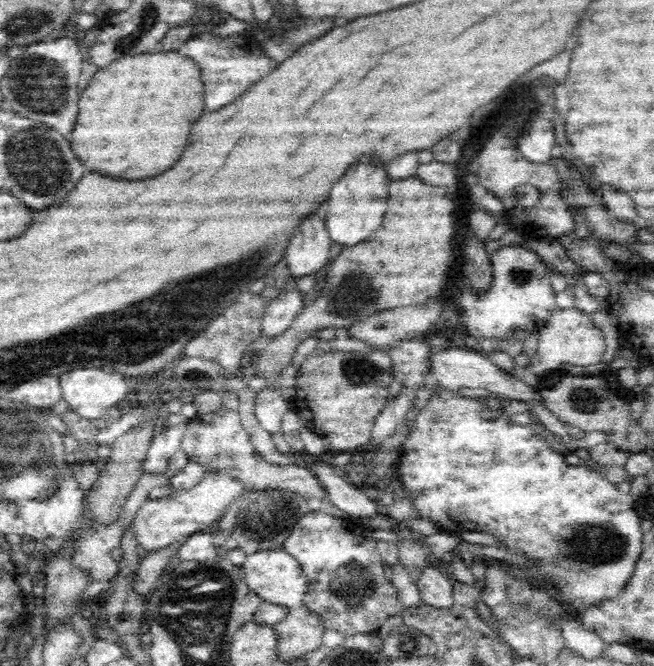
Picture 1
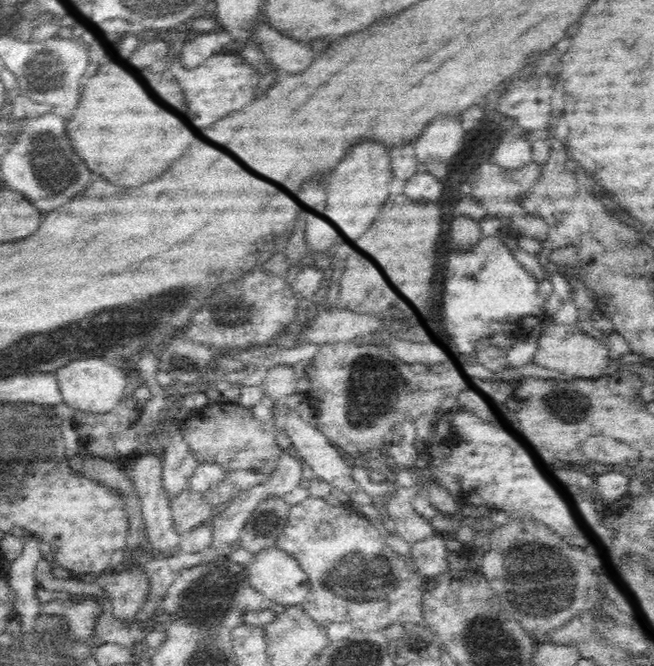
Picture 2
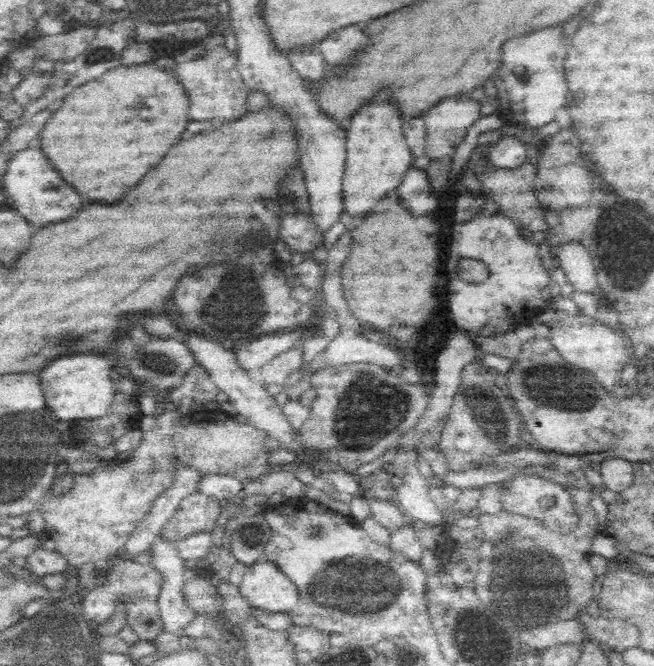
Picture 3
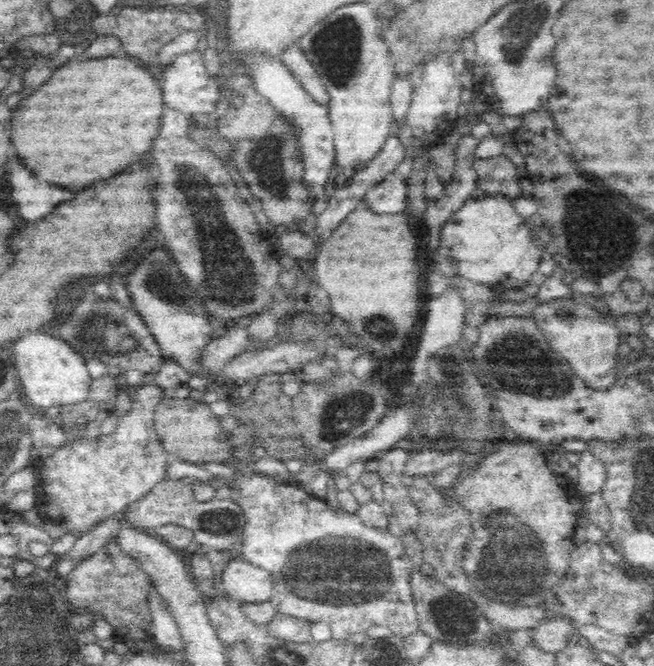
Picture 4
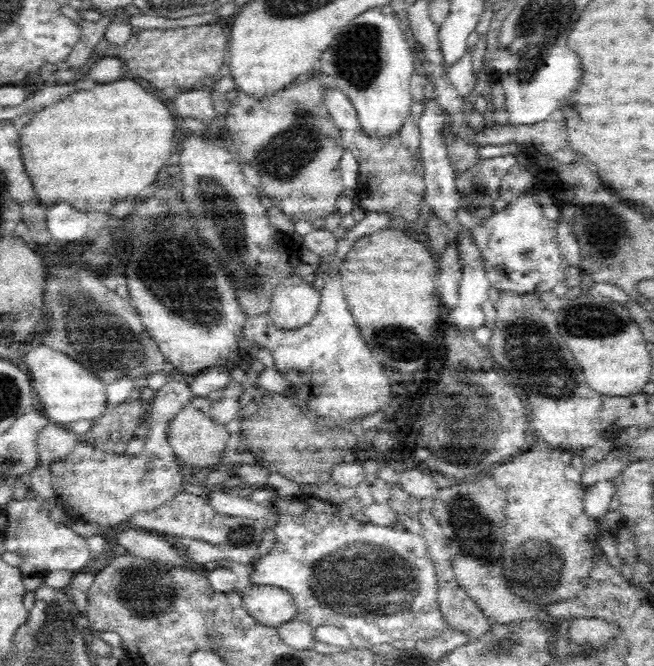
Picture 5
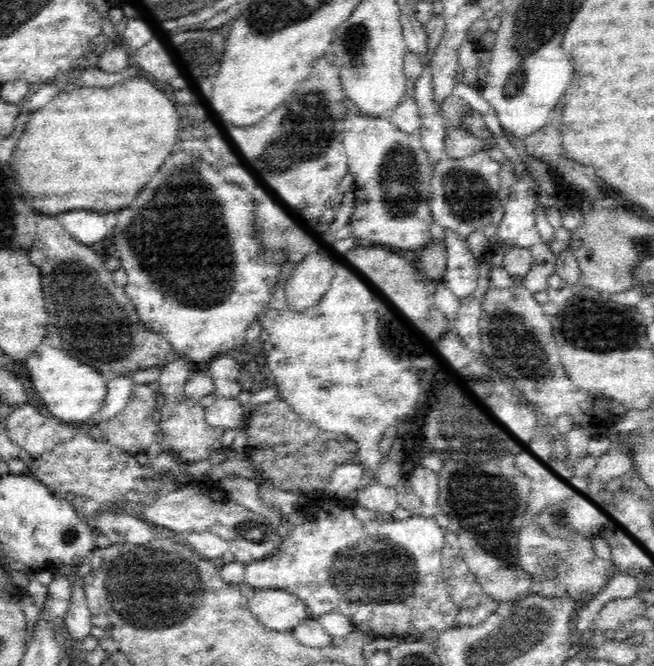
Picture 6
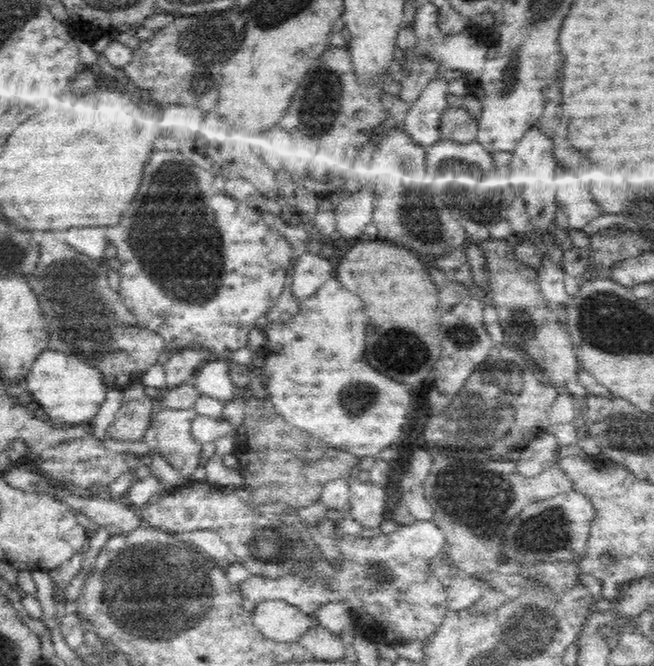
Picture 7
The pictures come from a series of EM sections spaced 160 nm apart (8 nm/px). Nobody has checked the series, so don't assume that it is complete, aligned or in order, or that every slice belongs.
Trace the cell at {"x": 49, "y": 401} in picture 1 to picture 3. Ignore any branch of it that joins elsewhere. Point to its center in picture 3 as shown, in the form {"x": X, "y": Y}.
{"x": 16, "y": 393}

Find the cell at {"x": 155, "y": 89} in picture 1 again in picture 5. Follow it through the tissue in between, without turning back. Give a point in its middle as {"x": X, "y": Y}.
{"x": 107, "y": 143}

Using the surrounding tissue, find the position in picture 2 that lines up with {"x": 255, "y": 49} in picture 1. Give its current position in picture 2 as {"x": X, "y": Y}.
{"x": 248, "y": 56}

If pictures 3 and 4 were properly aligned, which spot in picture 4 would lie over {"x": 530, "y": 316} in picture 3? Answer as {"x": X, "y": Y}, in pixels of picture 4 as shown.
{"x": 510, "y": 305}

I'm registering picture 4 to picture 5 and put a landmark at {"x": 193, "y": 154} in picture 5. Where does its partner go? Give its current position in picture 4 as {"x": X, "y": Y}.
{"x": 175, "y": 140}

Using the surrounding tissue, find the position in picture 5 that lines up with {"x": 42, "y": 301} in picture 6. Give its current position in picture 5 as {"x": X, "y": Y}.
{"x": 38, "y": 304}

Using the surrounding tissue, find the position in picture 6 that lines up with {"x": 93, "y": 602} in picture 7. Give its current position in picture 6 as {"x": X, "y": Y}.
{"x": 91, "y": 599}

